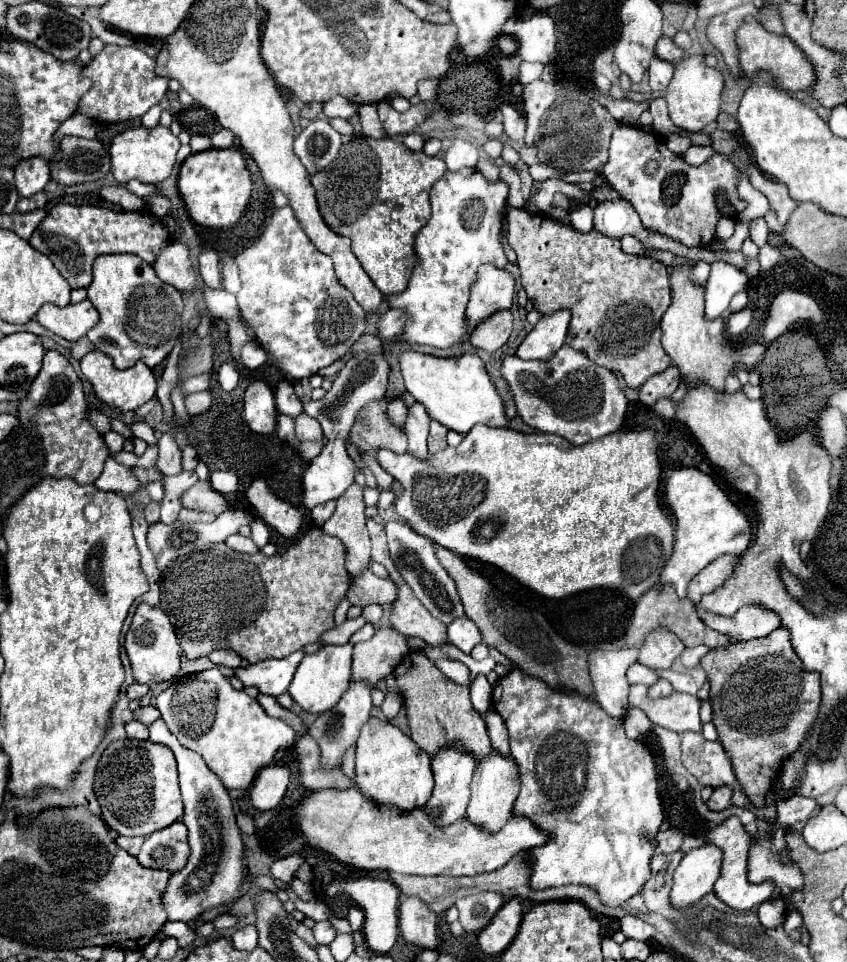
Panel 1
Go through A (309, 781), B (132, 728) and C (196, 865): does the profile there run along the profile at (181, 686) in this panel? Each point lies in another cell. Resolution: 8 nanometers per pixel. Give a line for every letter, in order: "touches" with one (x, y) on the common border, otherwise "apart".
A: touches (293, 740)
B: apart
C: touches (196, 754)

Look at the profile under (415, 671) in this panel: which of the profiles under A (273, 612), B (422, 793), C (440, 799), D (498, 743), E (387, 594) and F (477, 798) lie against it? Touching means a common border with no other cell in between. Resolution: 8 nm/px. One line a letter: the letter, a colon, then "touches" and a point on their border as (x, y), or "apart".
A: apart
B: touches (420, 748)
C: touches (457, 749)
D: touches (487, 732)
E: apart
F: touches (485, 758)

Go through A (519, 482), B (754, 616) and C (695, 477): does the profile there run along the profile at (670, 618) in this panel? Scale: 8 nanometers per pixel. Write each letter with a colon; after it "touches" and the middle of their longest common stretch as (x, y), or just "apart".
A: touches (647, 591)
B: touches (712, 628)
C: touches (673, 589)

